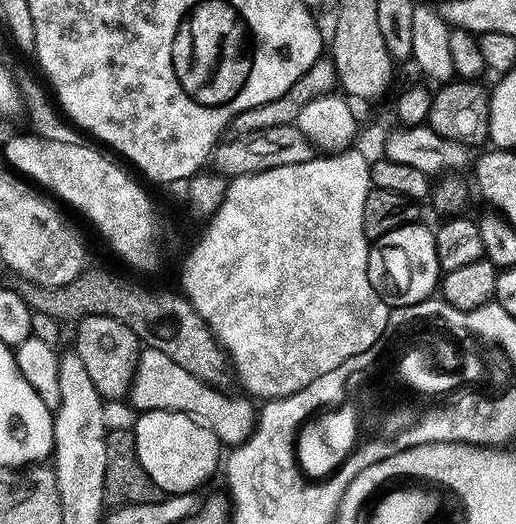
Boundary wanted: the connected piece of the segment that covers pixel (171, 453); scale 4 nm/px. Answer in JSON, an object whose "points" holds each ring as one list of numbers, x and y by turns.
{"points":[[146,410,136,417,137,423,132,423,131,429,139,464,166,495,196,491,196,486,203,485,216,470,218,473,223,446,206,426,174,410]]}

